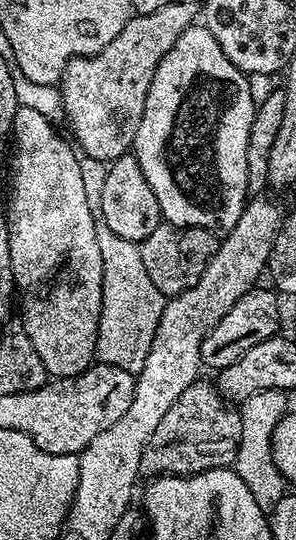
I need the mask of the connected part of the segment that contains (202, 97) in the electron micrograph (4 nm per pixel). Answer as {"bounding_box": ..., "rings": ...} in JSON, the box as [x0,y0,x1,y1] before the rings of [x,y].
{"bounding_box":[133,25,257,233],"rings":[[[202,25],[186,27],[181,37],[173,41],[173,49],[169,49],[169,53],[161,57],[157,65],[157,73],[153,73],[153,85],[149,85],[149,97],[145,97],[145,113],[141,113],[141,125],[137,129],[133,154],[139,160],[141,173],[145,173],[145,181],[149,181],[149,189],[153,189],[153,194],[157,197],[157,205],[161,209],[164,220],[173,226],[180,229],[200,227],[216,233],[226,233],[233,229],[233,225],[237,225],[241,213],[247,208],[249,192],[245,169],[245,149],[249,149],[249,125],[253,125],[257,106],[257,95],[251,92],[250,82],[252,83],[252,80],[245,72],[237,69],[237,65],[233,65],[233,61],[225,57],[221,45],[217,45],[217,37],[213,37],[213,33],[209,33],[209,29]]]}

